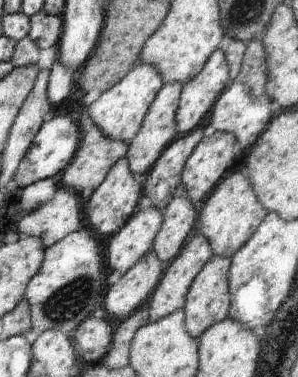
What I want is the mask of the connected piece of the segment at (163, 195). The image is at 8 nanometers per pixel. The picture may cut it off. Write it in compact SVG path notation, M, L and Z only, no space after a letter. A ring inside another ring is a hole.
M210 122L204 128L196 128L186 135L179 135L161 154L160 159L154 164L151 172L147 174L144 180L144 194L147 196L153 207L157 207L162 212L170 205L171 196L175 194L177 187L182 183L182 175L189 157L196 151L200 142L207 136L215 133L217 130Z

